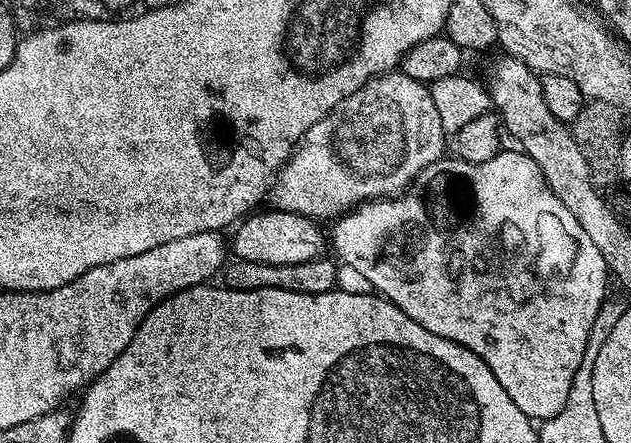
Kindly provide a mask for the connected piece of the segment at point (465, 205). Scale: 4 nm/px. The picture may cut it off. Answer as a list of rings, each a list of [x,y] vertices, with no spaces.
[[[516,149],[513,150],[507,151],[506,154],[504,152],[498,152],[493,158],[484,160],[483,163],[463,162],[456,156],[442,157],[441,161],[435,165],[427,167],[426,170],[422,170],[408,190],[391,198],[379,198],[362,202],[361,205],[355,206],[352,210],[340,215],[332,223],[334,226],[333,234],[331,230],[331,250],[334,250],[332,253],[342,263],[345,261],[355,273],[362,274],[374,286],[372,289],[380,297],[392,302],[394,306],[399,307],[408,318],[415,320],[423,328],[427,328],[427,332],[435,332],[435,336],[457,342],[460,346],[465,346],[471,352],[475,352],[475,356],[479,356],[483,360],[483,364],[487,364],[487,368],[491,368],[491,372],[495,372],[495,380],[499,380],[499,384],[503,384],[503,392],[507,392],[507,396],[511,396],[511,400],[515,400],[515,404],[519,404],[519,408],[527,417],[534,420],[544,420],[555,416],[561,411],[563,404],[567,404],[567,392],[571,390],[573,377],[579,368],[579,364],[583,358],[583,352],[587,348],[587,336],[591,332],[591,324],[595,324],[595,316],[601,311],[601,303],[603,301],[603,295],[601,295],[601,270],[603,274],[603,263],[599,248],[595,248],[595,244],[591,244],[591,236],[587,236],[587,232],[583,232],[579,220],[575,220],[575,216],[571,216],[571,212],[567,212],[567,208],[563,205],[563,200],[559,200],[559,196],[555,196],[555,192],[551,192],[547,180],[543,180],[543,172],[539,172],[539,164],[535,164],[535,160],[531,160],[526,154],[520,153]]]

